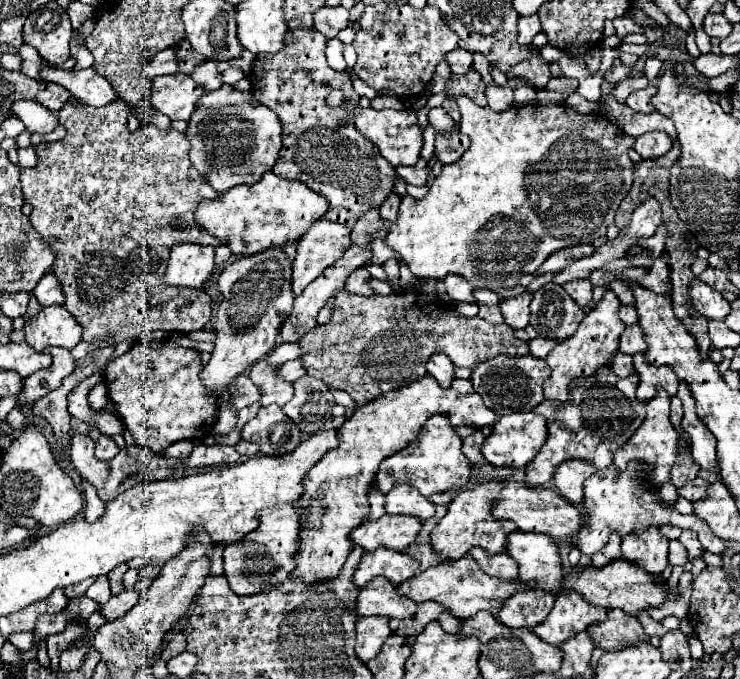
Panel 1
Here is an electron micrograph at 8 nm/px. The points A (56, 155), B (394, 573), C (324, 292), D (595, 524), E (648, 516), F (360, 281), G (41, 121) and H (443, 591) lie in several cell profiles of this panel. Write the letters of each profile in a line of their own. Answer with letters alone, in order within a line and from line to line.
A
B
C
D E
F
G
H

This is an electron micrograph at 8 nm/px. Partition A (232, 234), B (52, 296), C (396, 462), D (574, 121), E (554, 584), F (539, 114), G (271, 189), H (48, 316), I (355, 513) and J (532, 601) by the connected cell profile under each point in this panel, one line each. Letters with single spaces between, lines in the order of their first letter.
A G
B
C
D F
E
H
I
J

